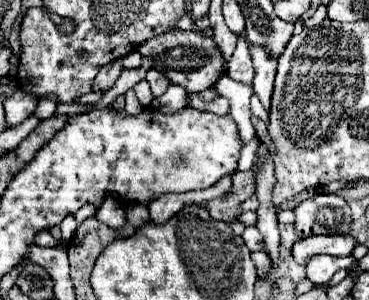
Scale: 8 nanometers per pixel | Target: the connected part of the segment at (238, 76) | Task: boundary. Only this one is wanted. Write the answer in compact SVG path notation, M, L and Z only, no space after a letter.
M244 34L238 36L238 46L236 46L236 52L232 54L232 58L228 62L228 72L226 74L232 80L244 82L244 84L252 84L252 80L254 80L254 66L252 66L250 46L248 46L248 40L244 38Z

